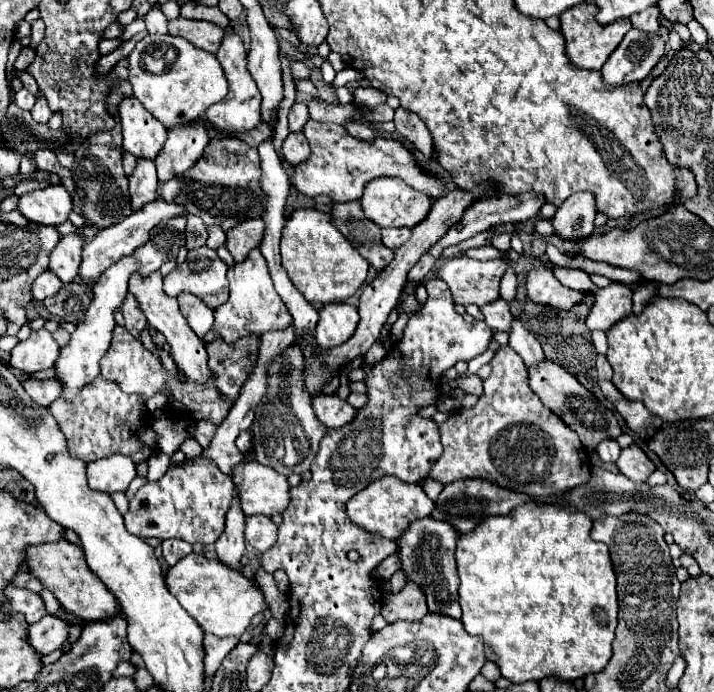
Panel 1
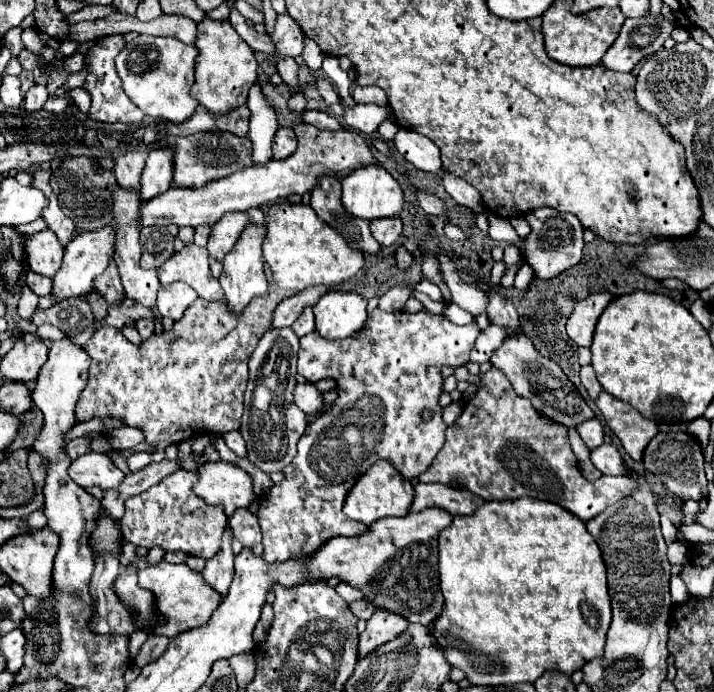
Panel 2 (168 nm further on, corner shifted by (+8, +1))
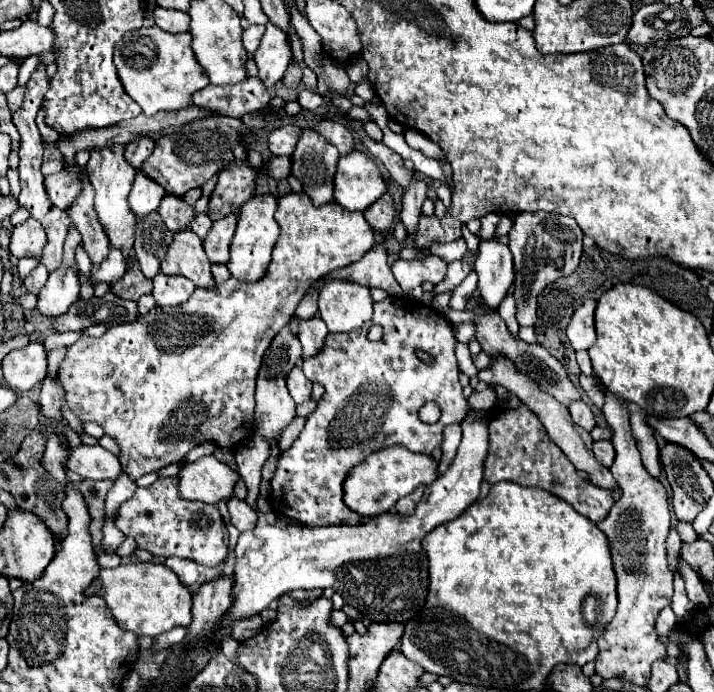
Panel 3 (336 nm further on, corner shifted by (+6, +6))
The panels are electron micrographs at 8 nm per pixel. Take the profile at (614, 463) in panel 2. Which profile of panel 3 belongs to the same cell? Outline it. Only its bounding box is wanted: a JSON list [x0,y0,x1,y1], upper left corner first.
[593,441,615,467]

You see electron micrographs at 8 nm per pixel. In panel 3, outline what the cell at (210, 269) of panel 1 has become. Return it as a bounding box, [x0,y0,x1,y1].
[161,229,215,287]

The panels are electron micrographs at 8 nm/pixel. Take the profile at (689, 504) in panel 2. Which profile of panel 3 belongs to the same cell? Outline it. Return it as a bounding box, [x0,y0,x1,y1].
[677,523,697,543]

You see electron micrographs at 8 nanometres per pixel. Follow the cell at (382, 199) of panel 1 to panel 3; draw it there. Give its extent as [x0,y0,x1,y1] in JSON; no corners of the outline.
[333,151,387,211]

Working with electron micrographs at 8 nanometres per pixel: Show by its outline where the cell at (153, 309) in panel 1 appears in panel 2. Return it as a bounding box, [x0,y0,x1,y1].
[113,188,161,310]

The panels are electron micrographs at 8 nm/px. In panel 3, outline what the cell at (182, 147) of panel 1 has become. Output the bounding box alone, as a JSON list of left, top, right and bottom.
[129,173,165,217]

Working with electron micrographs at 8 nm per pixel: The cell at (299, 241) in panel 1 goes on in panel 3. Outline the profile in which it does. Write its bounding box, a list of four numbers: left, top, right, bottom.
[59,191,375,479]

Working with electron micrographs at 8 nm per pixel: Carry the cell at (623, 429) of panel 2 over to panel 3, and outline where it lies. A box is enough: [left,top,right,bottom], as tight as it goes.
[627,403,661,479]

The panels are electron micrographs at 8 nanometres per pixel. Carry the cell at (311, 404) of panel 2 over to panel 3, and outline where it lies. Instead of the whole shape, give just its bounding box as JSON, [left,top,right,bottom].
[287,367,311,403]

